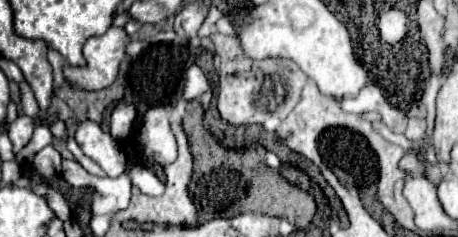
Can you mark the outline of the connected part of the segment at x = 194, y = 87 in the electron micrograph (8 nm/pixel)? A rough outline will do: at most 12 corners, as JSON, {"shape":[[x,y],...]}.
{"shape":[[193,64],[184,74],[184,99],[208,89],[204,71]]}

